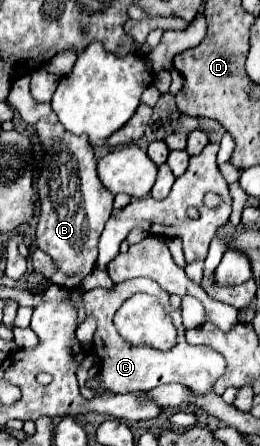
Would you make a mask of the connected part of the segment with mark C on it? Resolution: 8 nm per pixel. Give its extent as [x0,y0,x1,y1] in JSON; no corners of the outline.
[80,277,224,393]

